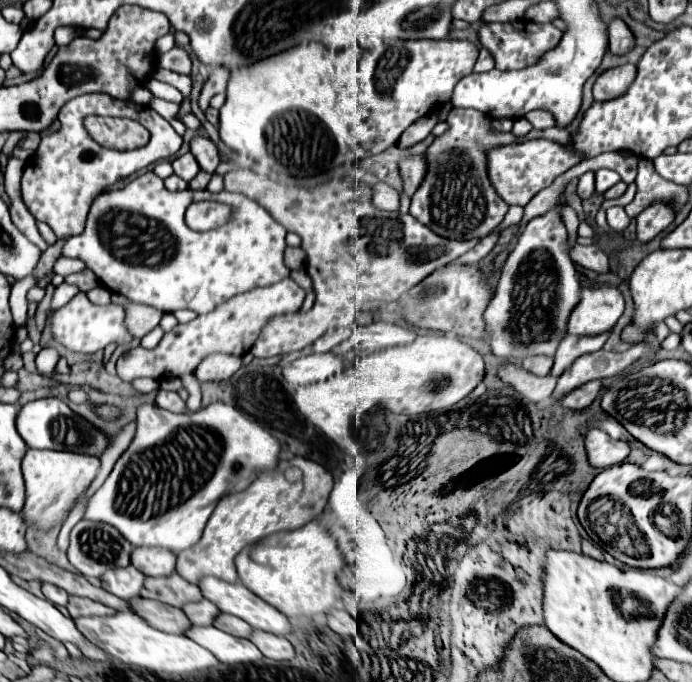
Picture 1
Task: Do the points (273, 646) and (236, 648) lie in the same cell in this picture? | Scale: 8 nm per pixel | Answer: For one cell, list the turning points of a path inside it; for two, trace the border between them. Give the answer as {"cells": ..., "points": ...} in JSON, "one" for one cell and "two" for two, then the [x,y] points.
{"cells":"two","points":[[249,639],[264,654],[264,658]]}

